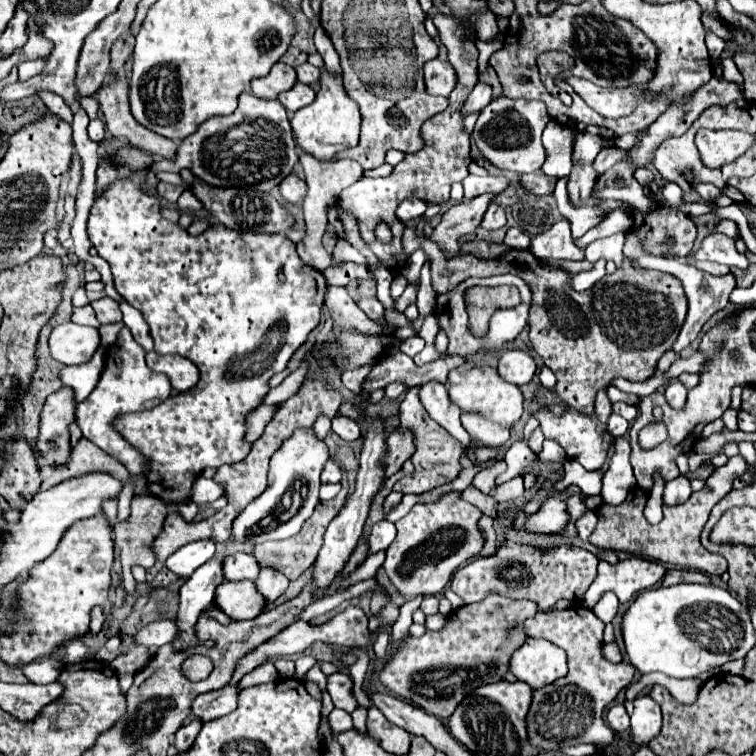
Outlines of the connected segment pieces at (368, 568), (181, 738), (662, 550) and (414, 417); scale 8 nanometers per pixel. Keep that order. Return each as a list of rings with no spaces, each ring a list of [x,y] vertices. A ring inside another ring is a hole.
[[[378,551],[378,553],[372,553],[368,555],[368,559],[358,567],[358,571],[354,571],[354,575],[346,577],[344,583],[340,587],[348,587],[352,583],[358,583],[358,581],[364,581],[364,579],[370,579],[376,575],[376,571],[382,567],[384,563],[384,557],[386,557],[386,551]]]
[[[192,715],[192,717],[190,717],[190,723],[186,723],[186,725],[182,725],[182,727],[178,729],[174,747],[176,747],[178,751],[186,751],[186,749],[190,749],[190,745],[192,745],[194,739],[196,739],[196,735],[200,733],[200,727],[202,727],[202,719]]]
[[[742,455],[730,457],[728,463],[724,467],[718,467],[708,479],[706,485],[698,491],[692,493],[690,499],[678,507],[664,507],[664,519],[658,525],[650,525],[644,515],[644,499],[636,499],[636,497],[648,497],[644,491],[630,491],[628,499],[622,505],[602,505],[598,507],[596,515],[598,515],[598,525],[594,529],[594,533],[590,535],[590,543],[600,547],[600,549],[612,549],[616,553],[630,553],[630,555],[638,555],[638,557],[650,557],[656,559],[664,565],[670,567],[680,567],[680,569],[694,569],[694,571],[702,571],[706,575],[722,575],[726,571],[726,559],[722,555],[714,555],[708,553],[702,543],[700,543],[700,533],[704,523],[710,517],[712,507],[732,489],[732,481],[738,475],[746,473],[746,461]]]
[[[420,385],[406,389],[406,397],[400,403],[400,423],[412,431],[414,435],[414,455],[412,455],[412,463],[414,463],[414,473],[408,477],[402,477],[400,481],[396,481],[394,491],[400,493],[426,493],[438,485],[444,485],[452,479],[456,479],[456,475],[460,473],[460,455],[464,451],[464,447],[452,437],[448,435],[434,419],[430,419],[430,415],[426,415],[426,409],[420,401]]]

